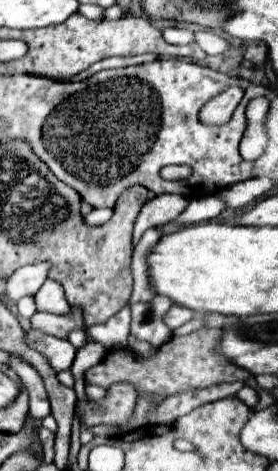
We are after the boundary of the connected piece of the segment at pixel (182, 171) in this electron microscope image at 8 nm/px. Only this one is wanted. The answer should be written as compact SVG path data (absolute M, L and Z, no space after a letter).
M168 165L161 169L160 175L164 177L164 179L172 179L172 181L176 181L176 179L186 179L192 171L190 171L190 167L186 167L186 165Z

